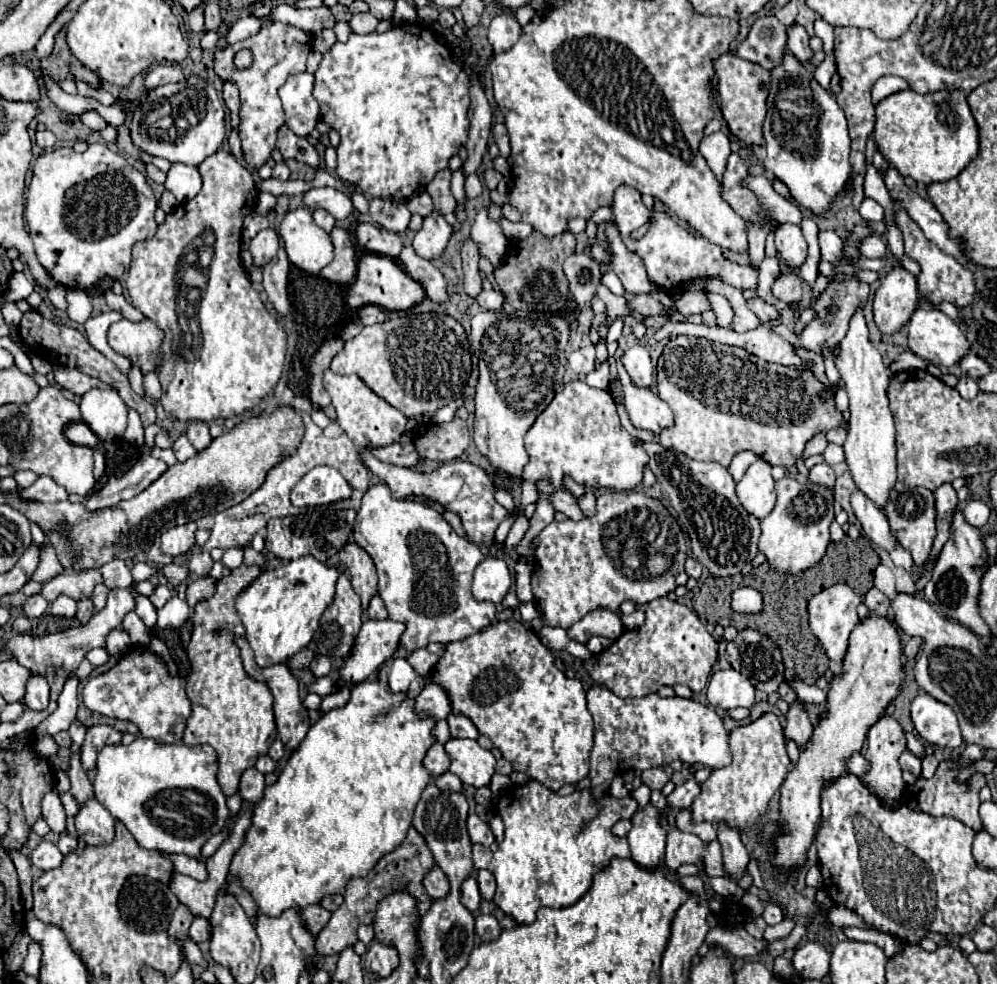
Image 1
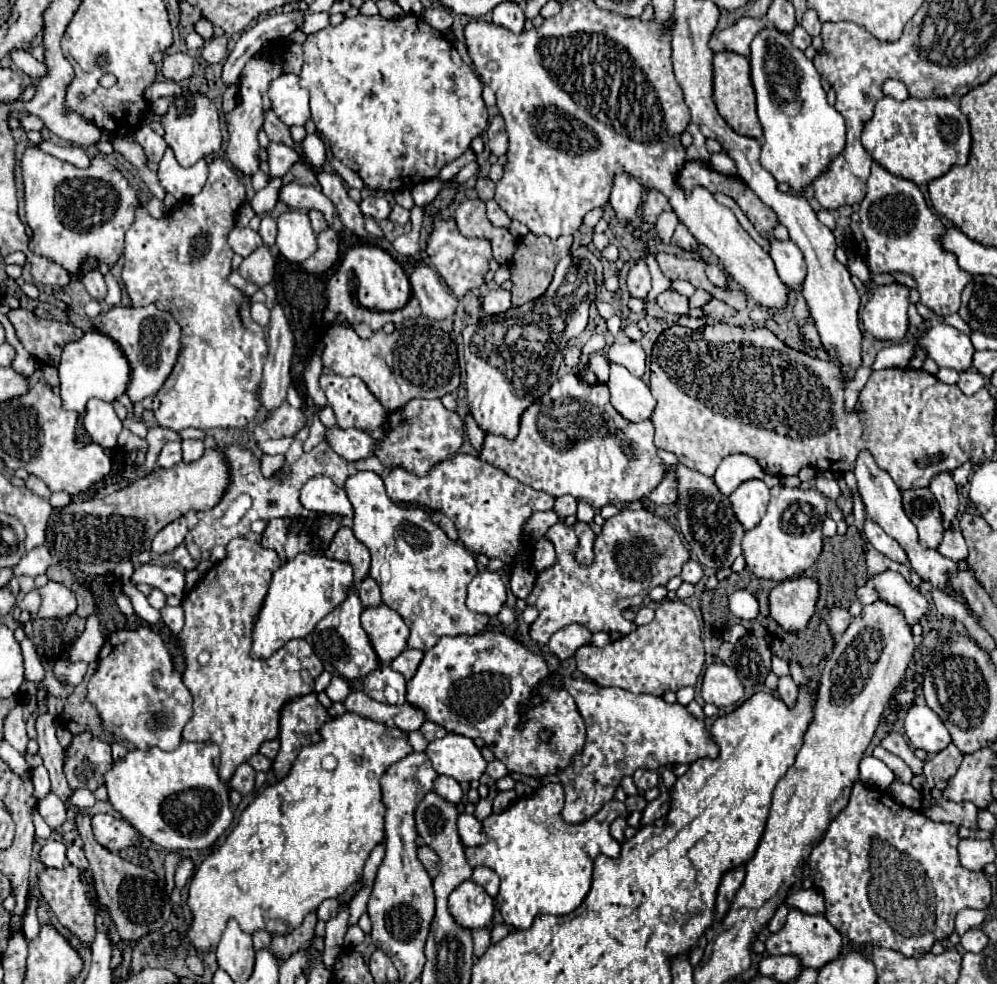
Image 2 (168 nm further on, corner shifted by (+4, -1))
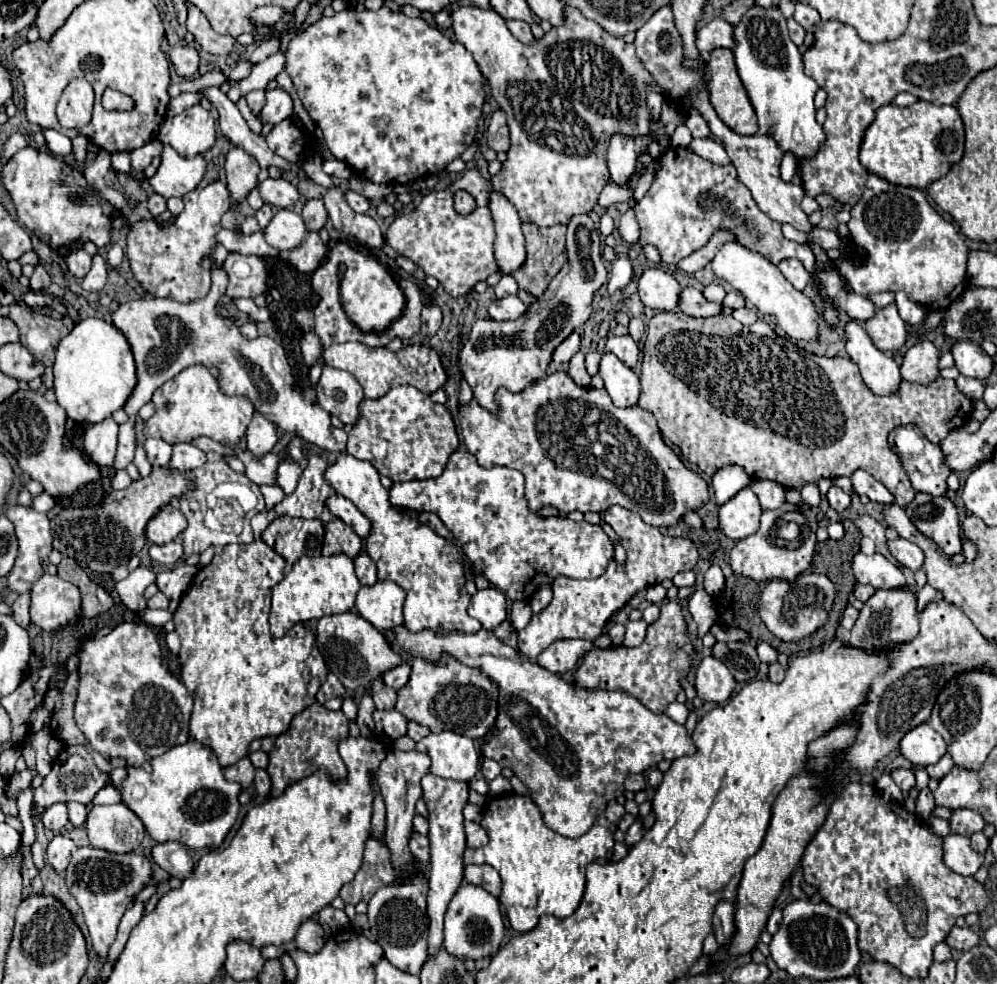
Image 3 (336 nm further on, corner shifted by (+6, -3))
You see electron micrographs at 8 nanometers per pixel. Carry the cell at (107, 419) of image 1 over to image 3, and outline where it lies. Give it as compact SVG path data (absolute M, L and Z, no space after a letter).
M113 418L91 424L85 432L85 454L99 466L111 466L117 450L119 426Z

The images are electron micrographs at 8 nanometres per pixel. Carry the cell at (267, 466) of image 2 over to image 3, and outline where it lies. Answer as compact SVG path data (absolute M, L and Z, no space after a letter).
M259 486L259 490L261 490L261 494L263 494L265 502L267 502L267 508L265 508L267 512L273 510L273 506L279 502L279 498L285 496L285 492L279 486Z

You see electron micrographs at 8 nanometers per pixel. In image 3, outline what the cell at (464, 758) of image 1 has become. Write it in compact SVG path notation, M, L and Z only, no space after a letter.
M457 732L429 734L417 742L415 750L431 756L431 772L435 776L469 782L479 770L477 742Z

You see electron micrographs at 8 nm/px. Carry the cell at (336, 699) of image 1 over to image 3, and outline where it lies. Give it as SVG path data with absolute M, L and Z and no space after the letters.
M373 710L373 722L377 734L389 744L407 732L407 718L397 710Z

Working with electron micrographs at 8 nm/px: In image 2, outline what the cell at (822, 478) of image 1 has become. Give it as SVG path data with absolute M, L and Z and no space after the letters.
M825 476L823 478L817 478L817 490L823 496L831 498L831 500L837 500L841 496L841 488L839 488L839 484L837 484L835 478L825 478Z

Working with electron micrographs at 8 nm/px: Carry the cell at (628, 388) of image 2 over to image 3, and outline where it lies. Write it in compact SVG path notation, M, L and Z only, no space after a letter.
M603 354L599 376L603 378L605 390L609 392L615 406L619 408L637 406L639 394L641 394L639 376L631 368L627 368L617 356Z

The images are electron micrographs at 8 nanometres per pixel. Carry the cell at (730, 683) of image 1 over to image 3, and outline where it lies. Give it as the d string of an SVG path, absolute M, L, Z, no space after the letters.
M707 656L699 662L695 672L695 690L703 702L721 704L733 694L735 686L735 678L721 660Z

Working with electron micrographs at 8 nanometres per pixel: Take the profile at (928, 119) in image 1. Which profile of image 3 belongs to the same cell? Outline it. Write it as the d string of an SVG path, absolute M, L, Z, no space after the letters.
M925 100L907 108L885 104L877 108L875 120L865 130L859 158L867 170L891 184L925 190L963 158L963 142L963 120L955 106L937 106Z

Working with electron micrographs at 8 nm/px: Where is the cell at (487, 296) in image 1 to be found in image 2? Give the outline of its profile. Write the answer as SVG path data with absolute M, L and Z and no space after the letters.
M499 288L499 290L489 290L489 292L483 296L481 304L483 304L483 310L485 310L487 314L491 314L491 316L503 314L503 312L507 312L507 310L511 308L511 294L509 294L507 290L503 290L503 288Z

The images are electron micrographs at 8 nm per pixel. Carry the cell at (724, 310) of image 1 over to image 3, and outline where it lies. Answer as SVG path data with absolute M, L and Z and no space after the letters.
M649 268L639 278L637 288L639 288L639 298L647 308L661 310L661 312L677 310L679 284L671 274L659 268Z

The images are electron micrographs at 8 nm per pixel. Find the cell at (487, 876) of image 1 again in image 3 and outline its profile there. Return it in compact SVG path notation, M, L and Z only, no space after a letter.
M483 864L483 866L467 866L465 868L465 880L469 884L485 888L493 896L499 896L499 892L501 892L499 872L495 872L495 868L491 868L487 864Z

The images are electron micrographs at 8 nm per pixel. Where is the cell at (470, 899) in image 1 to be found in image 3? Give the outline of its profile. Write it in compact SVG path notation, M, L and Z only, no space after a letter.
M463 882L455 896L451 898L449 906L447 906L447 914L445 914L445 948L447 952L451 952L453 956L459 956L461 960L465 958L473 958L479 960L483 956L495 954L501 946L505 928L503 928L503 918L501 918L501 908L499 908L499 900L495 896L491 896L487 890L475 886L475 884L467 884Z

